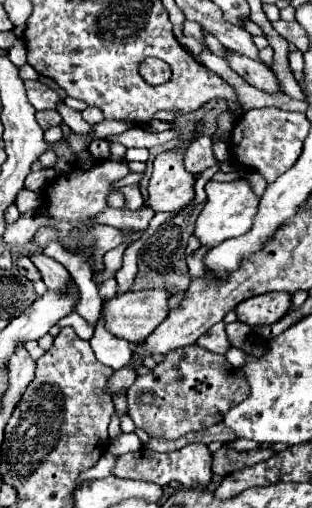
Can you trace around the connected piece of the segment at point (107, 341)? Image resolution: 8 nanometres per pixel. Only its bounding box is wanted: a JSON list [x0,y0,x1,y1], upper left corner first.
[91,314,133,371]

